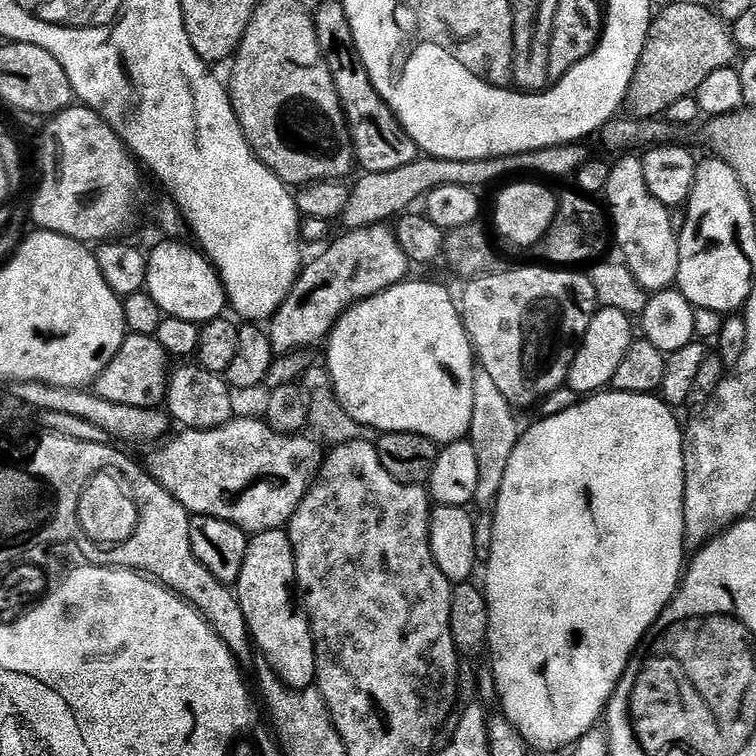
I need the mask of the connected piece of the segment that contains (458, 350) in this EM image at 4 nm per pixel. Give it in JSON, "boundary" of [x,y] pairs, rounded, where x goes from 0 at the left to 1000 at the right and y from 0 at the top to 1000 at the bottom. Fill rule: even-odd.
{"boundary":[[[536,369],[534,374],[512,381],[505,389],[492,393],[491,397],[481,397],[480,401],[471,402],[444,427],[438,444],[431,450],[431,456],[434,455],[431,485],[438,497],[438,511],[458,548],[478,563],[493,566],[499,574],[541,571],[542,574],[558,574],[573,582],[579,590],[604,587],[623,573],[627,558],[627,505],[632,491],[632,476],[627,470],[620,435],[614,431],[614,423],[608,418],[608,409],[601,392],[597,392],[582,376],[565,376],[561,370],[545,369]]]}

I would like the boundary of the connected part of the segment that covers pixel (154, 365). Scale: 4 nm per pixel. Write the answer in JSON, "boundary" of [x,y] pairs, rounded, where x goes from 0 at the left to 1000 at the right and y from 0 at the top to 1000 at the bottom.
{"boundary":[[[171,443],[143,488],[127,501],[124,517],[127,522],[161,537],[212,540],[222,526],[222,474],[225,475],[225,466],[205,444]]]}

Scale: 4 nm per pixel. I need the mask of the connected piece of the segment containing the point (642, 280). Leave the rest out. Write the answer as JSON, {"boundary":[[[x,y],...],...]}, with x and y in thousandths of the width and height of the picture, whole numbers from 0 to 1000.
{"boundary":[[[825,204],[821,205],[816,212],[820,213],[813,213],[813,216],[808,218],[810,222],[807,225],[806,243],[799,249],[799,253],[796,255],[798,263],[804,263],[804,270],[802,269],[802,275],[803,279],[807,282],[807,296],[808,300],[812,303],[813,321],[816,317],[816,320],[820,321],[828,332],[836,333],[836,340],[833,340],[832,344],[828,344],[829,354],[832,356],[832,358],[836,360],[837,368],[843,372],[844,376],[848,377],[848,380],[852,384],[854,384],[854,386],[864,389],[866,386],[881,385],[884,382],[888,382],[890,377],[894,376],[894,364],[897,362],[897,352],[899,351],[899,313],[897,311],[896,298],[889,298],[890,282],[876,267],[870,267],[870,262],[868,262],[865,257],[860,254],[860,246],[854,243],[854,230],[852,229],[852,213],[851,210],[848,210],[845,205]]]}

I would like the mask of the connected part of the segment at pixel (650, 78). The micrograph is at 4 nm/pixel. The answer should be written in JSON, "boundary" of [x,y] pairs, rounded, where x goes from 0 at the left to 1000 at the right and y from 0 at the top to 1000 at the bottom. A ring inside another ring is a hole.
{"boundary":[[[894,3],[885,4],[884,9],[874,11],[866,17],[862,33],[857,41],[857,54],[854,61],[849,66],[849,77],[844,82],[841,89],[841,97],[836,104],[836,112],[831,115],[831,130],[828,134],[829,142],[833,144],[836,142],[835,152],[841,156],[873,156],[880,152],[878,147],[882,143],[889,143],[893,140],[898,132],[905,132],[914,128],[923,119],[923,114],[929,114],[930,106],[939,98],[944,98],[944,93],[951,90],[962,90],[975,78],[976,65],[968,52],[968,44],[966,41],[964,33],[959,30],[958,26],[952,24],[946,15],[939,9],[931,9],[929,7],[921,7],[917,3],[909,3],[909,5],[894,5]]]}

